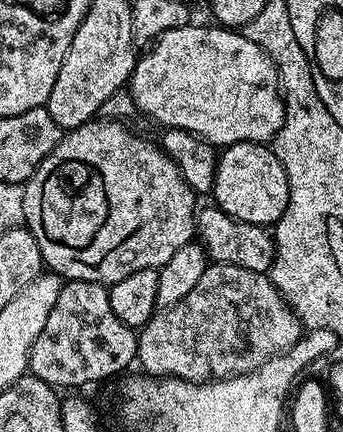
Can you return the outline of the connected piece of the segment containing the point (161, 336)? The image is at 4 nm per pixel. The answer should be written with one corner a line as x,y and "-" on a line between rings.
210,263
205,269
203,278
199,278
199,282
195,282
191,294
187,294
187,298
183,298
179,302
175,302
175,306
158,311
152,319
148,320
145,327
140,329
137,337
137,358
136,363
142,364
144,371
148,375
158,378
176,378
178,380
191,380
194,382
208,382
210,380
226,380
232,376
242,376
248,372
253,372
259,366
263,366
271,358
284,354
288,348
295,346
295,342
299,342
299,338
303,335
303,325
297,319
296,312
289,307
289,303
279,294
279,290
273,284
272,279
264,272
256,272
255,270
243,270
243,266
235,266
234,264
214,264

